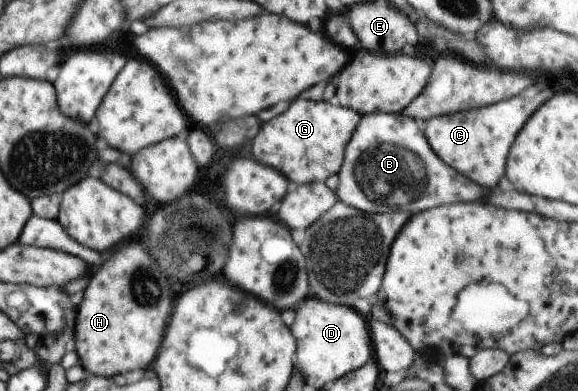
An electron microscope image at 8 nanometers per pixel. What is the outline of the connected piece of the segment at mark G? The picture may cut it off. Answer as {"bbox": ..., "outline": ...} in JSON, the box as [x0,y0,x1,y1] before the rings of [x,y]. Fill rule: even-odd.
{"bbox":[252,99,360,186],"outline":[[[296,99],[290,109],[266,123],[264,131],[252,140],[252,155],[256,161],[284,173],[293,186],[326,180],[338,174],[343,165],[346,147],[360,123],[360,116],[351,108],[330,103],[310,103]]]}

